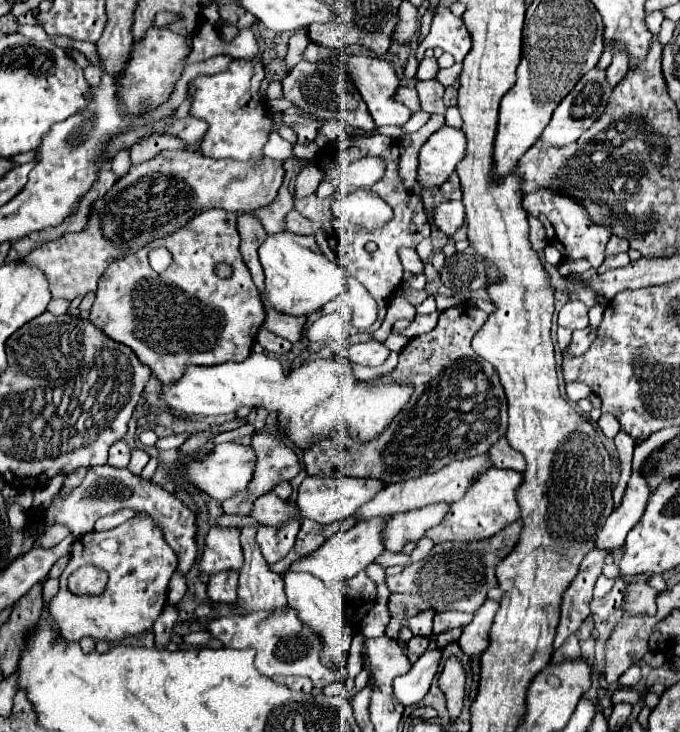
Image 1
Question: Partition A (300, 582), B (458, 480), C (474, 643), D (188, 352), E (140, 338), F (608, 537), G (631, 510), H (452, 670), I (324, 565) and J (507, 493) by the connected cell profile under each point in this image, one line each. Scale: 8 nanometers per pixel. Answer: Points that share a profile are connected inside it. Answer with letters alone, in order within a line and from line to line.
A
B
C
D E
F G
H
I
J

